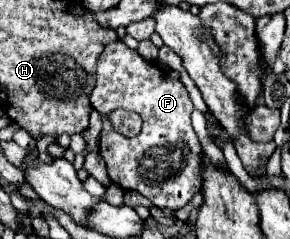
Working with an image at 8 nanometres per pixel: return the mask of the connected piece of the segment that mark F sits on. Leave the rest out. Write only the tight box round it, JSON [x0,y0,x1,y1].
[92,40,204,210]

